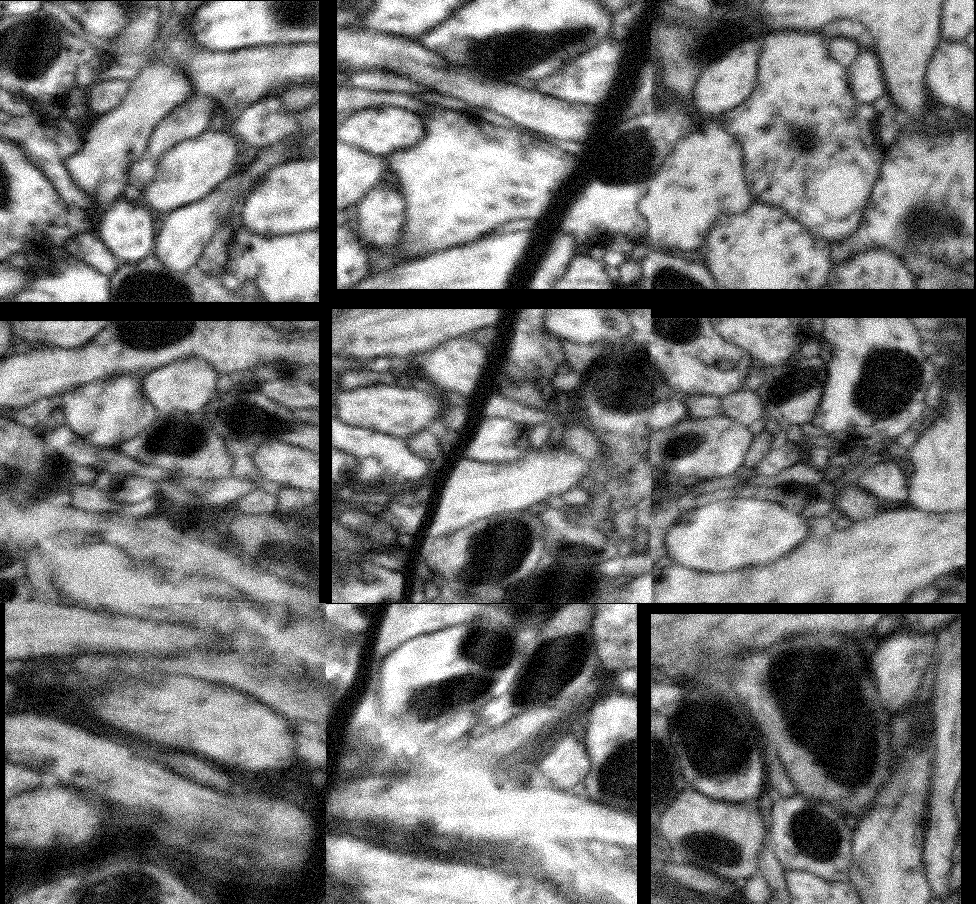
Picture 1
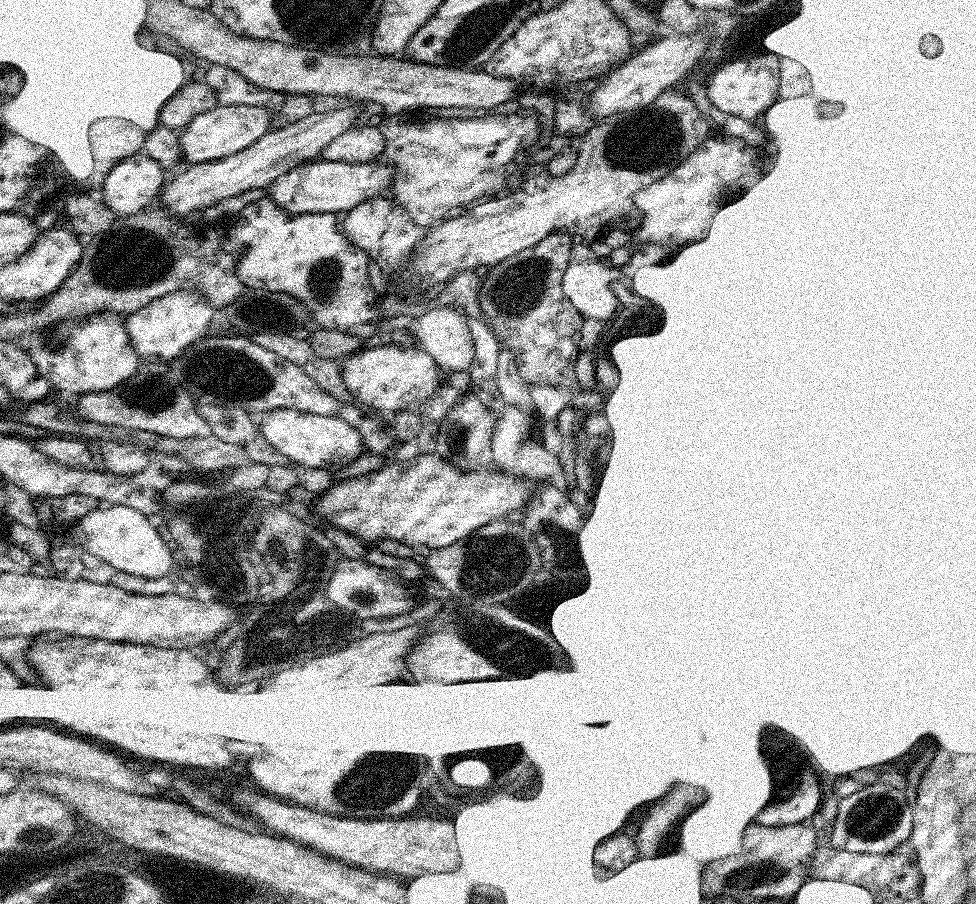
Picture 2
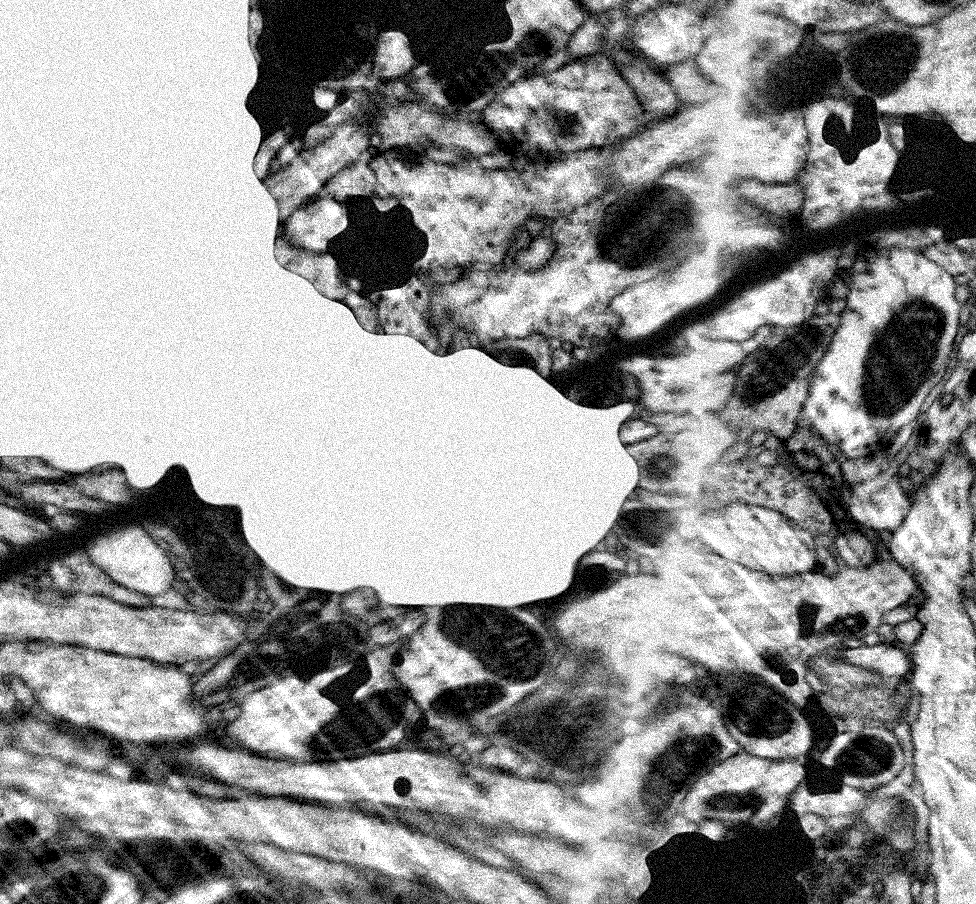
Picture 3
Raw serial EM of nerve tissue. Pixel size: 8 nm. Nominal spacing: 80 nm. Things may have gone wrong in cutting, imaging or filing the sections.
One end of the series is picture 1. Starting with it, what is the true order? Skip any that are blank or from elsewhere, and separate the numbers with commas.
1, 2, 3

